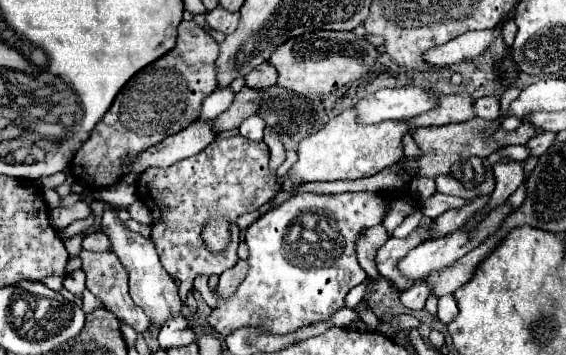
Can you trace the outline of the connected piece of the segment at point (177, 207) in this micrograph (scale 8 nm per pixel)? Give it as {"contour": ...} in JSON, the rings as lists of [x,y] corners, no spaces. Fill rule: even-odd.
{"contour":[[[232,136],[228,140],[218,140],[212,142],[210,146],[206,146],[200,154],[184,158],[168,168],[148,168],[142,174],[142,180],[138,184],[138,198],[144,206],[148,206],[148,210],[154,216],[152,222],[152,234],[150,238],[154,240],[154,246],[158,250],[160,262],[166,268],[166,272],[172,278],[178,278],[180,284],[180,298],[182,302],[186,302],[188,292],[192,290],[192,282],[198,274],[222,274],[224,270],[232,268],[238,262],[238,226],[236,226],[236,218],[244,212],[252,212],[258,210],[262,204],[266,204],[276,192],[278,192],[280,184],[276,180],[274,174],[270,174],[268,170],[268,148],[264,142],[250,142],[242,136]],[[212,216],[224,216],[230,220],[230,246],[228,250],[222,252],[212,252],[208,250],[208,246],[202,240],[202,230],[206,226],[206,222]]]}

